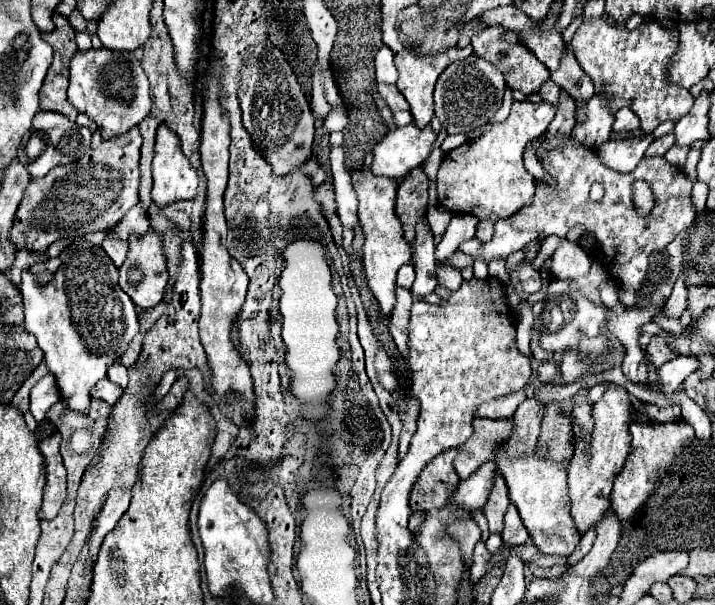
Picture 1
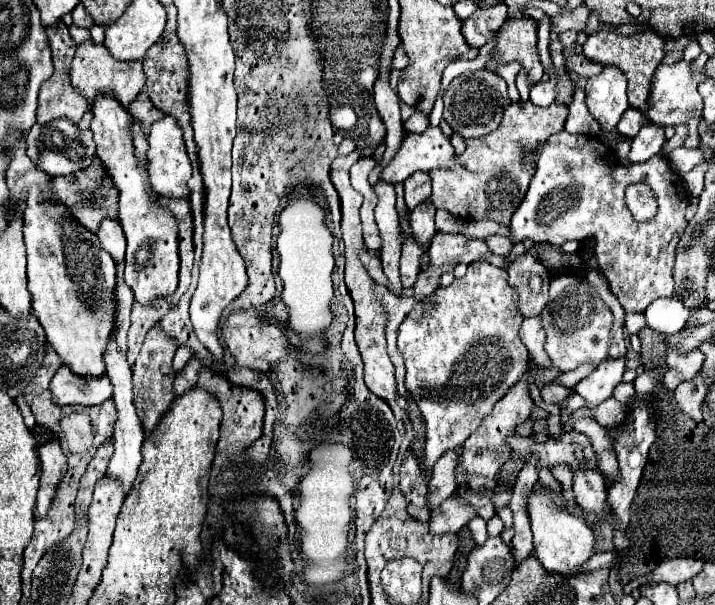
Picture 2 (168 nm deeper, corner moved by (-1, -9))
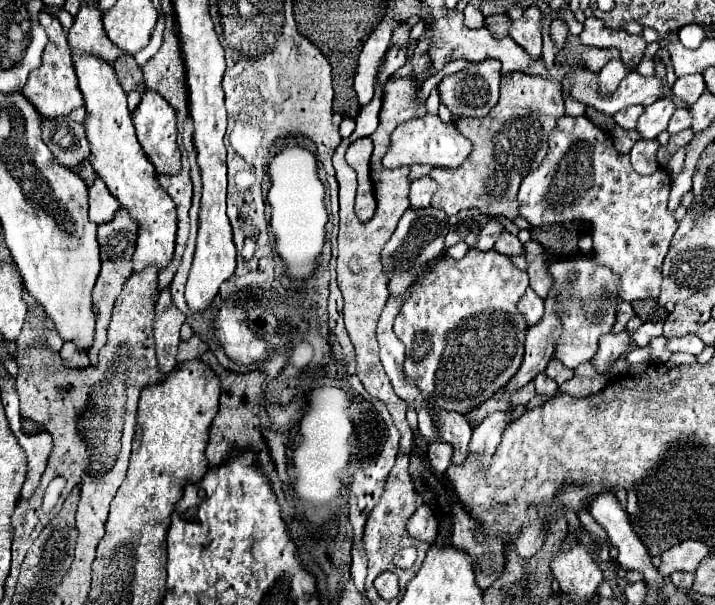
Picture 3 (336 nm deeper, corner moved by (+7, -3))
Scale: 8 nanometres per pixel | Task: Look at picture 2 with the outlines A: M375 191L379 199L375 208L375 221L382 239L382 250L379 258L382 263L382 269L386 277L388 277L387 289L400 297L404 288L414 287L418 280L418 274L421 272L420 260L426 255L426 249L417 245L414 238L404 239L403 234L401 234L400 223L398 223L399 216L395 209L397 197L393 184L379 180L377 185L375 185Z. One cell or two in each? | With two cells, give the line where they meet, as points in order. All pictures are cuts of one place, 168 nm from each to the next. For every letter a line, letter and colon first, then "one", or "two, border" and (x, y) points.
A: two, border (404, 239), (402, 241), (398, 269), (401, 283), (405, 287)

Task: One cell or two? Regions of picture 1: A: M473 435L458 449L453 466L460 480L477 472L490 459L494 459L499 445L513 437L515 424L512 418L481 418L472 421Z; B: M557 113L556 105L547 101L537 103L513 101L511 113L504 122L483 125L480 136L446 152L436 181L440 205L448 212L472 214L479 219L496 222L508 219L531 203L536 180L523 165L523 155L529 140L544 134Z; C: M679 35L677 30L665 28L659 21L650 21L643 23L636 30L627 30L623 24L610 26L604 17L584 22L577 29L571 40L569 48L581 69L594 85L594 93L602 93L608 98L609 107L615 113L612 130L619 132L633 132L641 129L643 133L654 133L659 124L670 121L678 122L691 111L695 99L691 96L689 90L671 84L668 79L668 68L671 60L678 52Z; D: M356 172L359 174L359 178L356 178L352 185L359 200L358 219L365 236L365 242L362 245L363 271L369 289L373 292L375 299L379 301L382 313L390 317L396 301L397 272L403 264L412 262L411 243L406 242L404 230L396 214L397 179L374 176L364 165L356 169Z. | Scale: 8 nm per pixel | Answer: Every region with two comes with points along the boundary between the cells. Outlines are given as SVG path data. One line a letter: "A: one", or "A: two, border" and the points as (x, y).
A: one
B: one
C: two, border (615, 113), (621, 107), (628, 107), (639, 118), (640, 127)
D: one

